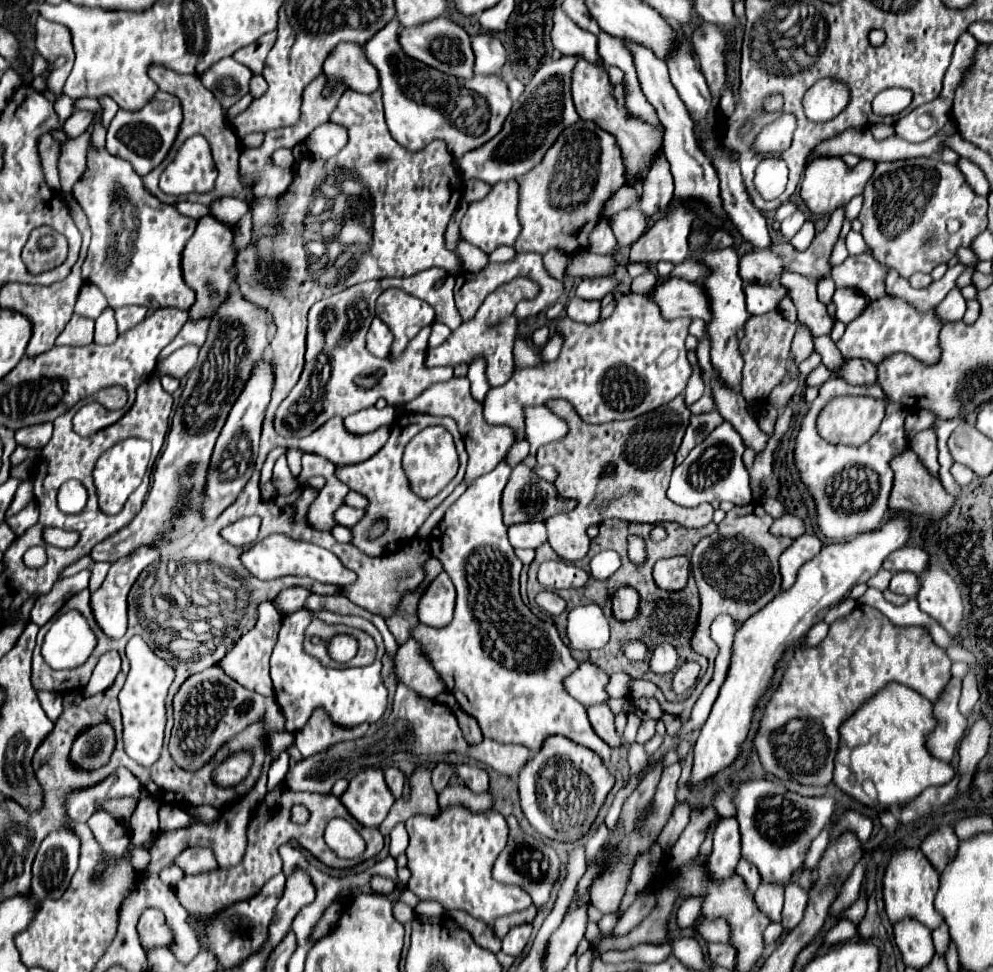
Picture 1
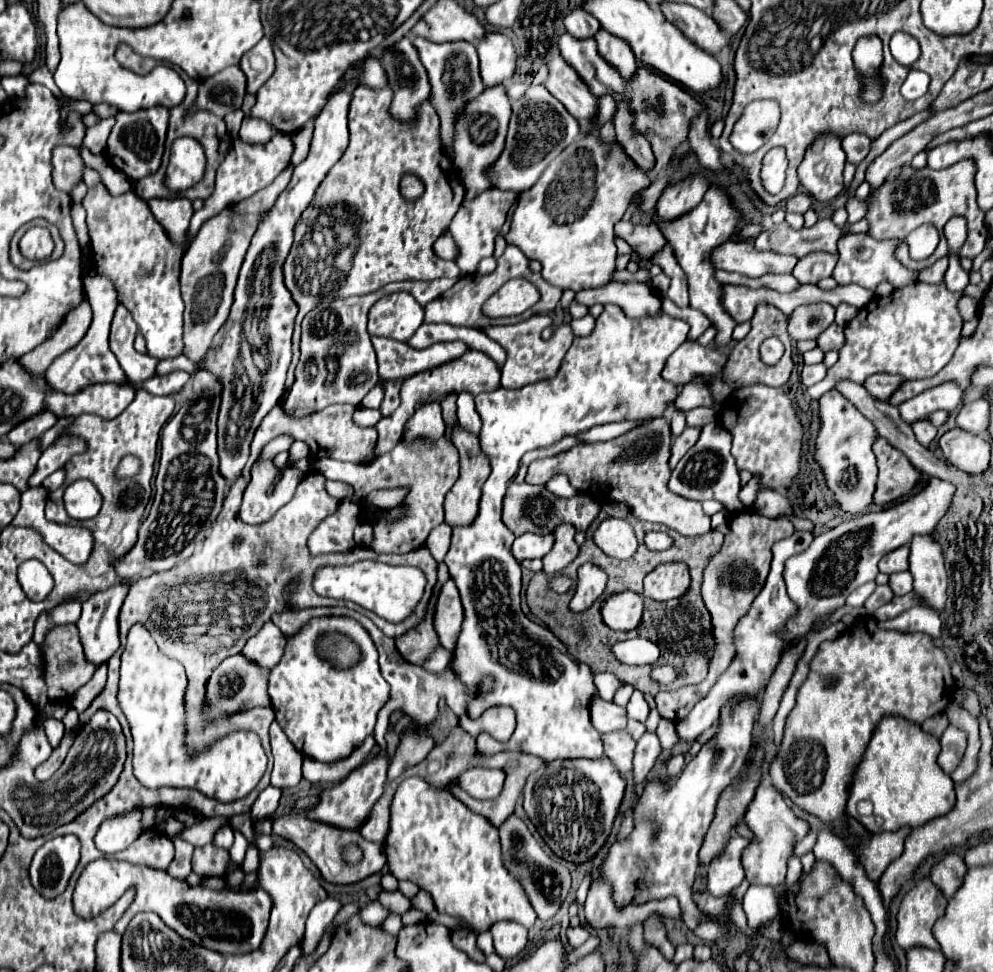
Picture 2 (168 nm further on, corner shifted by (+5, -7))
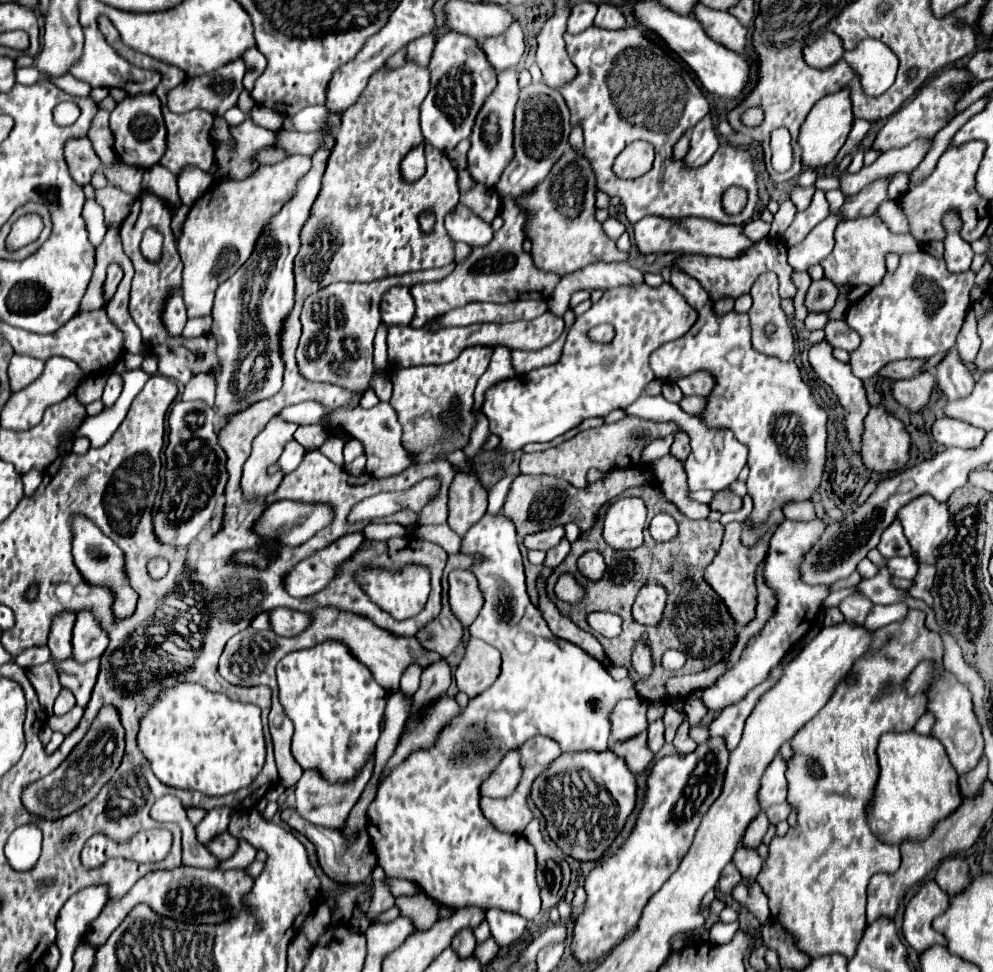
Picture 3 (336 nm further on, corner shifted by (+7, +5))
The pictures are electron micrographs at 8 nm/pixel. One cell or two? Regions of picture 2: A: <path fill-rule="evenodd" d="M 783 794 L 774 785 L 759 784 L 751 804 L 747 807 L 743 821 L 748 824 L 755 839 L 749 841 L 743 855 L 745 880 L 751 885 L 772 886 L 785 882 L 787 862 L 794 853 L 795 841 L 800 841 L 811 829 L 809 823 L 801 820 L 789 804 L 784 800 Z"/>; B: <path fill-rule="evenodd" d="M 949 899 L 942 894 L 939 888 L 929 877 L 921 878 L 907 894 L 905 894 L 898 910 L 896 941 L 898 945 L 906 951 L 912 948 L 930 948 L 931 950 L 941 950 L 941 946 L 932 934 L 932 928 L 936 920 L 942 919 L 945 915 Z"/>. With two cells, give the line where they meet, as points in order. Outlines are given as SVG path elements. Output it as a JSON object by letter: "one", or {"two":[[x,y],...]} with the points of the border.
{"A":"one","B":"one"}

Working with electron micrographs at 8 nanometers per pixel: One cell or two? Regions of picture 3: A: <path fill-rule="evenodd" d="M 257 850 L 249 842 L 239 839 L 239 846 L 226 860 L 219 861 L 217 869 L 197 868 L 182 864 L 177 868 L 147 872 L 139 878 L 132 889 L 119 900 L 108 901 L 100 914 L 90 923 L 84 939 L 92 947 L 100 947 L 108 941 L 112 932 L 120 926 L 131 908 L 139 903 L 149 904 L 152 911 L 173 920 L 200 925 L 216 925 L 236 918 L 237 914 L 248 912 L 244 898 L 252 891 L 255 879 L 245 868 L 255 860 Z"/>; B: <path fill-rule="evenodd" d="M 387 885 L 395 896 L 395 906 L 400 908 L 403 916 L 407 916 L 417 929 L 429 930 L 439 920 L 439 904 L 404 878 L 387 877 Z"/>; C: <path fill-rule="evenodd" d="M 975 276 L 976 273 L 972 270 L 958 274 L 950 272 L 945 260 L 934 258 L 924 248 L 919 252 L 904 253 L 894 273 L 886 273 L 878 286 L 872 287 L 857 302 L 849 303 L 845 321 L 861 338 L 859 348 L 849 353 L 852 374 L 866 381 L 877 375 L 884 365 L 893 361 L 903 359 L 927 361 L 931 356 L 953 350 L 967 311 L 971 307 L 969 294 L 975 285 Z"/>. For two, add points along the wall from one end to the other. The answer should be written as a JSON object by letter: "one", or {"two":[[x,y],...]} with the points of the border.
{"A":{"two":[[216,869],[239,868],[244,870]]},"B":{"two":[[419,890],[412,894],[401,894],[395,897]]},"C":"one"}

